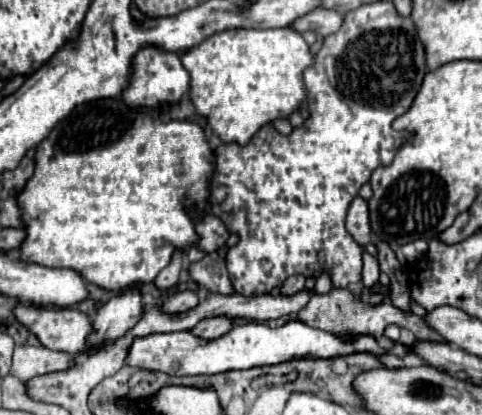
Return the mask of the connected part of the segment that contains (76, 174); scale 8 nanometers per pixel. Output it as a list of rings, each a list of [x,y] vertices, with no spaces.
[[[118,97],[98,99],[98,101],[92,101],[86,105],[78,105],[74,109],[74,113],[70,113],[70,117],[62,119],[50,131],[50,135],[36,147],[34,161],[36,161],[36,171],[30,177],[30,181],[24,185],[22,193],[18,193],[18,209],[22,209],[22,221],[24,221],[24,229],[26,229],[26,239],[22,241],[18,251],[20,251],[20,259],[26,263],[38,263],[38,265],[46,265],[46,267],[70,267],[70,269],[78,271],[88,283],[94,283],[108,291],[120,293],[132,285],[154,281],[156,275],[170,263],[172,251],[176,247],[186,249],[190,243],[196,243],[196,239],[198,239],[196,231],[194,231],[194,223],[186,215],[184,207],[196,205],[198,211],[208,209],[208,195],[210,195],[208,183],[210,183],[210,175],[214,169],[214,155],[206,141],[204,129],[196,123],[176,121],[176,119],[162,121],[160,115],[156,115],[148,109],[130,109],[130,105],[122,105],[122,101],[118,101]]]

